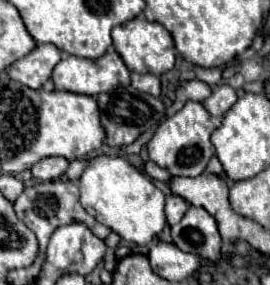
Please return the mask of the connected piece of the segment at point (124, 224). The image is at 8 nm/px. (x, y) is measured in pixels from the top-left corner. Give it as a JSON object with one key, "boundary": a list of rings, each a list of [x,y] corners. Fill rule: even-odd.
{"boundary":[[[96,156],[80,176],[80,202],[84,210],[126,242],[146,246],[164,230],[164,200],[164,192],[122,156]]]}

